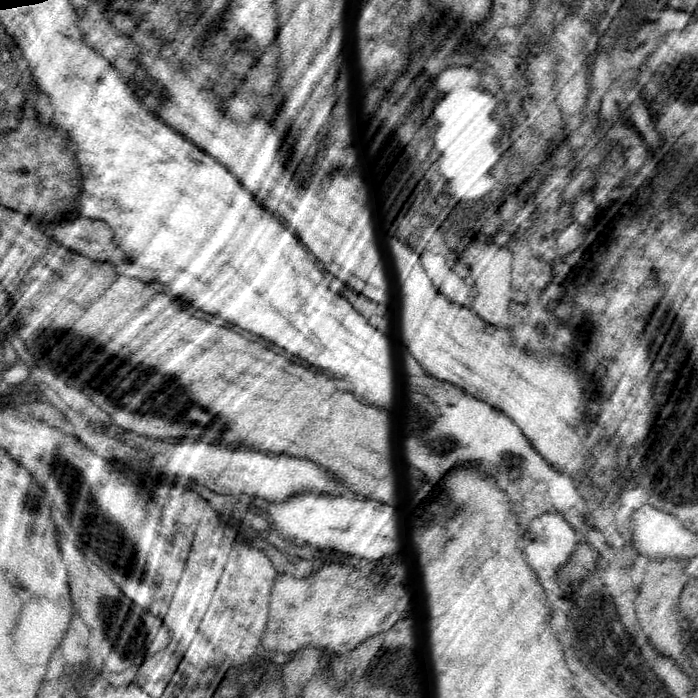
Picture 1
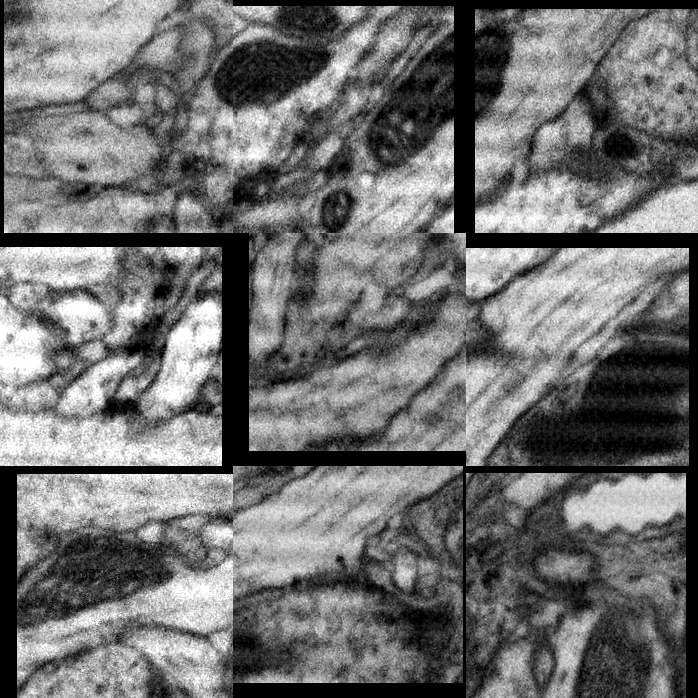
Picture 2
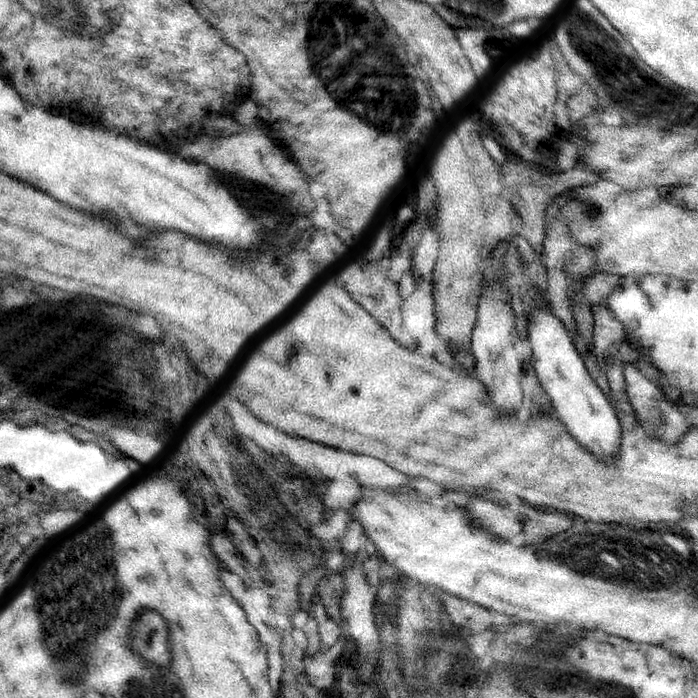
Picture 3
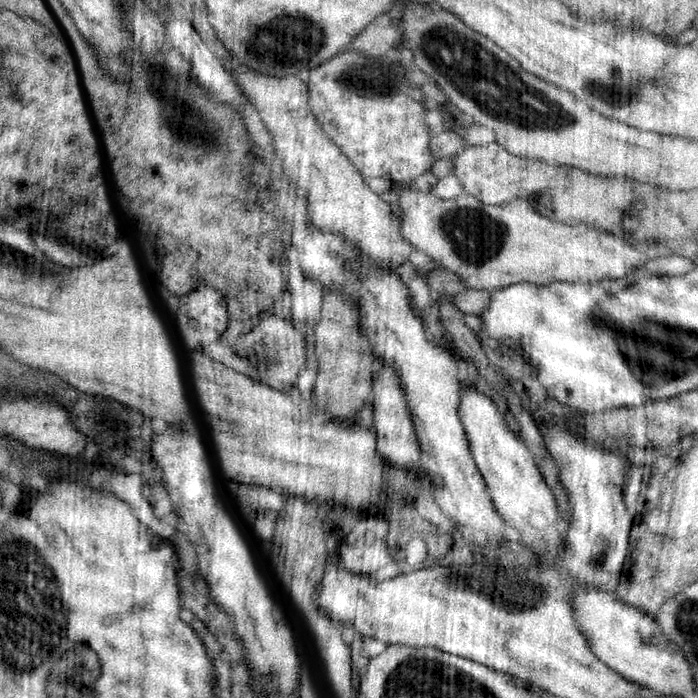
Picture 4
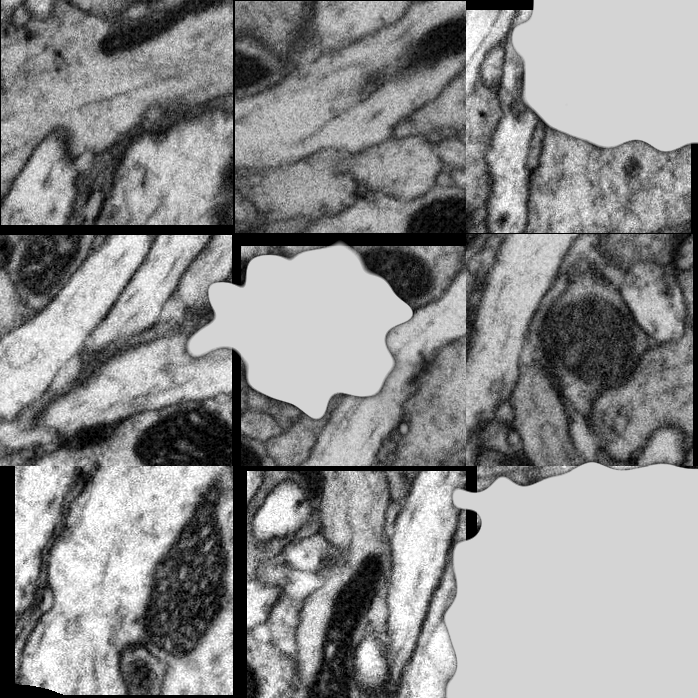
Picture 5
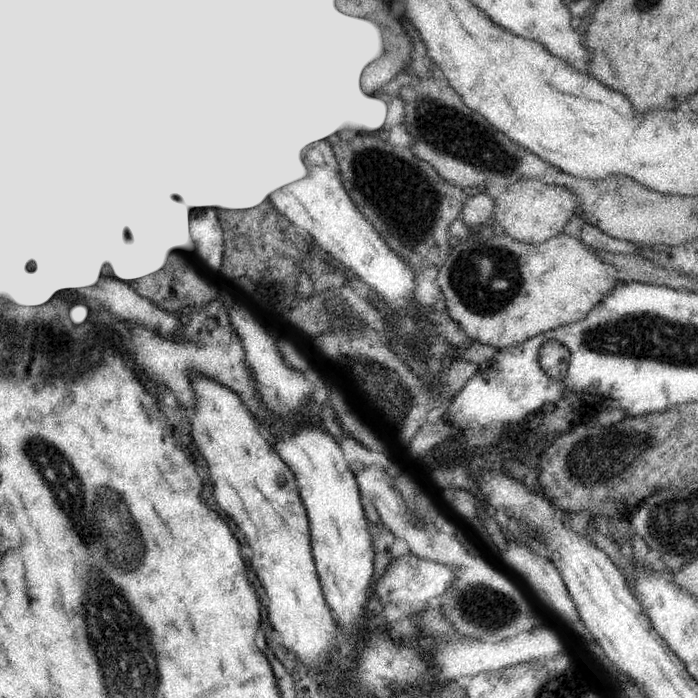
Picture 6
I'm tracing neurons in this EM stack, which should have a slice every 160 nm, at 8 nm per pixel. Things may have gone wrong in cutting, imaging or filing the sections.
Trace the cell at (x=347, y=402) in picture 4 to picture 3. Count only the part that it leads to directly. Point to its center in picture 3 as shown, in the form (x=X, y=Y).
(x=475, y=199)

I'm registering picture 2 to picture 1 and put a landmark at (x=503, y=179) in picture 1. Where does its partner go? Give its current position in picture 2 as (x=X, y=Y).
(x=527, y=545)

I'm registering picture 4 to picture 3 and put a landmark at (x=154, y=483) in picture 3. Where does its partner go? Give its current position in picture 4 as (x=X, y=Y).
(x=100, y=518)

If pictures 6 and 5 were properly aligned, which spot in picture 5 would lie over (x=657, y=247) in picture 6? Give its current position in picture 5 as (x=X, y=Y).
(x=296, y=214)

